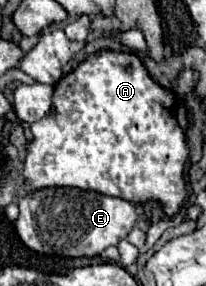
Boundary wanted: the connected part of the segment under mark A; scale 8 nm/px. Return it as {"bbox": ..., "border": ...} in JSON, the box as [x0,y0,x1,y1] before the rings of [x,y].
{"bbox":[24,50,190,216],"border":[[[102,50],[88,56],[74,72],[64,76],[52,98],[52,114],[32,124],[34,140],[28,146],[24,160],[24,192],[46,186],[74,186],[82,190],[96,190],[106,196],[118,196],[136,204],[158,200],[166,216],[174,216],[188,196],[184,180],[184,164],[190,156],[186,142],[188,112],[174,92],[156,84],[140,58],[126,52]]]}

